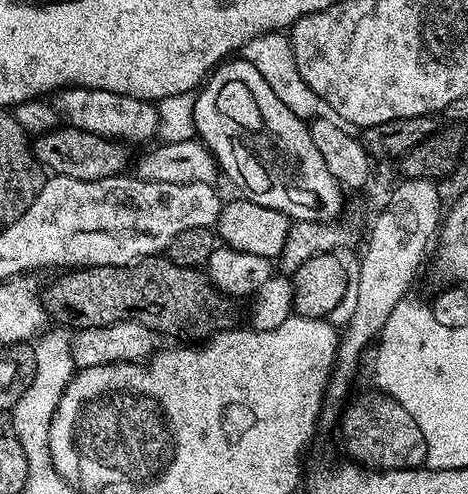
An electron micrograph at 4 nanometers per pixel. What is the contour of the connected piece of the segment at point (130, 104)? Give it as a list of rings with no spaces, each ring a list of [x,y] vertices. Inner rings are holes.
[[[63,87],[53,94],[52,108],[67,126],[82,129],[85,133],[108,137],[115,141],[153,142],[158,137],[158,110],[151,102],[135,97],[116,95],[112,91]],[[54,100],[54,101],[53,101]]]

